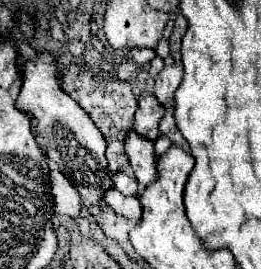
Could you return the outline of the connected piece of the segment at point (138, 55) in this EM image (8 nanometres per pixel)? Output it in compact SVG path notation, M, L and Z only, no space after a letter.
M132 47L130 53L132 53L132 59L134 59L138 65L150 63L150 61L156 57L154 49L148 49L148 47L142 47L142 49L140 49L140 47Z

